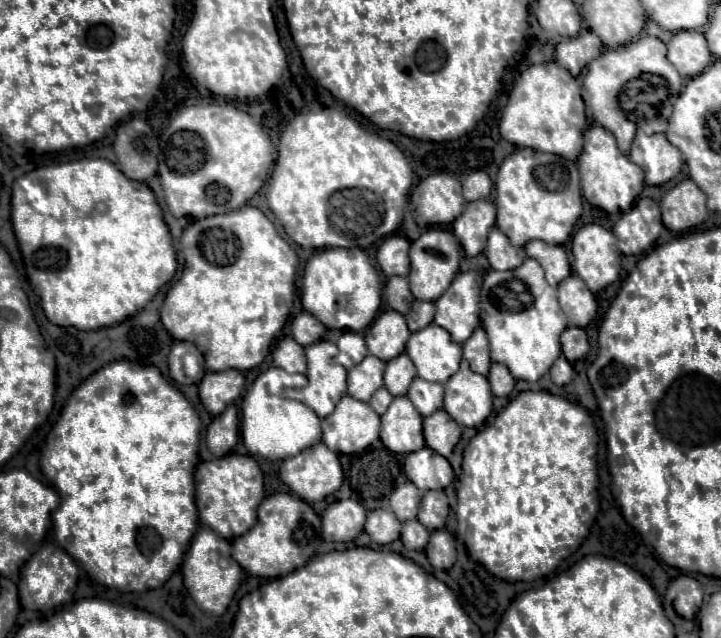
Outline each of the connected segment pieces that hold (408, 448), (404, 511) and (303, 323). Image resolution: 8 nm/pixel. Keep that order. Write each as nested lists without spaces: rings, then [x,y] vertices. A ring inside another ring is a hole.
[[[395,397],[387,413],[381,415],[381,441],[391,453],[413,453],[425,447],[425,439],[421,431],[421,415],[415,411],[413,403],[407,397]]]
[[[411,481],[397,485],[397,487],[389,493],[391,511],[397,515],[397,519],[399,519],[401,523],[405,523],[405,521],[417,517],[421,499],[423,499],[423,491],[417,489]]]
[[[301,313],[293,319],[291,331],[293,331],[293,339],[299,345],[307,347],[307,345],[319,341],[327,333],[327,327],[321,325],[321,321],[317,321],[311,313]]]

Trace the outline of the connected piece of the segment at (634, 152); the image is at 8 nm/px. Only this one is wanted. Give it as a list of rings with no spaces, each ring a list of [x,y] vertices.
[[[639,131],[633,141],[629,159],[643,169],[647,185],[667,183],[679,175],[683,165],[681,151],[671,145],[663,133],[645,135]]]

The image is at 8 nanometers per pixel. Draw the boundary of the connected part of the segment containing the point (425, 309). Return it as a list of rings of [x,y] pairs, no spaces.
[[[413,301],[411,311],[405,315],[409,329],[419,331],[419,329],[427,327],[429,323],[433,323],[433,313],[435,313],[433,303],[429,303],[429,301]]]

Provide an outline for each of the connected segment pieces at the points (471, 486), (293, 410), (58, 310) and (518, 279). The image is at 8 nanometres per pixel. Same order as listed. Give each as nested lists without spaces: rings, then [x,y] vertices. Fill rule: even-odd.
[[[547,391],[519,393],[517,399],[467,445],[461,471],[445,490],[451,496],[446,530],[448,523],[459,523],[453,533],[463,540],[469,557],[485,565],[485,569],[499,579],[535,581],[549,575],[591,534],[600,509],[597,436],[600,441],[602,435],[597,433],[592,417],[581,405]]]
[[[269,367],[263,371],[247,391],[243,399],[243,421],[241,421],[241,433],[243,443],[251,455],[259,455],[271,461],[283,461],[287,457],[293,457],[301,453],[301,449],[307,449],[309,445],[315,445],[321,441],[321,419],[313,409],[309,409],[305,403],[283,397],[285,389],[301,389],[307,385],[305,375],[289,375],[287,371],[279,367]]]
[[[82,158],[71,163],[53,164],[51,167],[38,167],[25,175],[19,181],[15,181],[13,185],[13,199],[11,199],[11,221],[13,221],[13,229],[19,241],[19,249],[25,261],[25,269],[29,281],[33,277],[33,288],[41,297],[41,305],[43,311],[47,315],[47,319],[59,327],[75,327],[79,331],[93,331],[93,329],[101,329],[101,327],[109,327],[109,325],[117,325],[121,321],[125,321],[127,317],[135,315],[139,309],[143,309],[153,295],[157,295],[157,291],[169,283],[175,277],[177,271],[177,259],[175,259],[175,249],[171,243],[171,235],[169,229],[163,221],[163,213],[161,207],[157,205],[155,193],[139,181],[131,181],[127,179],[111,161],[102,158]]]
[[[525,259],[521,267],[509,273],[487,271],[481,289],[483,329],[487,331],[491,357],[509,367],[515,379],[537,381],[561,355],[559,337],[567,329],[567,317],[557,301],[557,289],[545,281],[537,261]]]

